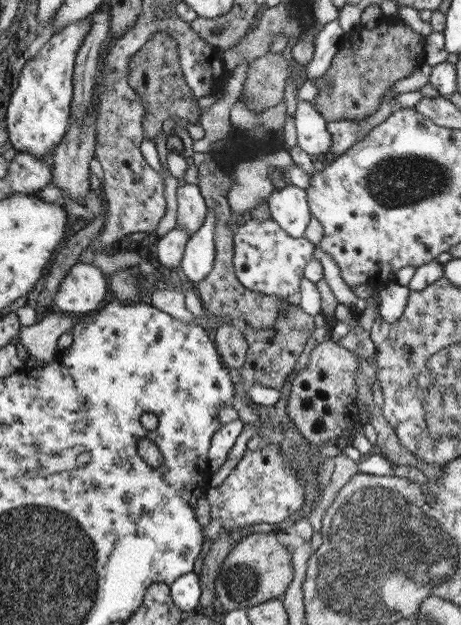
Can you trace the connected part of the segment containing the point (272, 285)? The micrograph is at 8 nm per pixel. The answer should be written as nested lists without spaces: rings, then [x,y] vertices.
[[[256,214],[254,220],[242,224],[232,238],[232,254],[234,254],[234,270],[238,282],[248,290],[262,292],[264,296],[280,296],[288,298],[288,294],[298,294],[298,282],[302,276],[302,268],[306,268],[308,260],[314,258],[318,246],[308,242],[306,238],[292,238],[276,222],[262,222]]]

